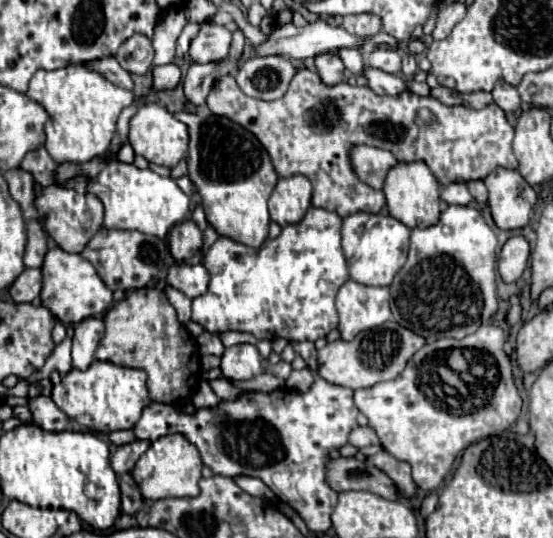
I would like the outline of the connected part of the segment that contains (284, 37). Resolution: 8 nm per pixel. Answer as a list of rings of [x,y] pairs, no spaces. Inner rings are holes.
[[[316,21],[316,23],[308,23],[306,27],[294,27],[292,23],[288,25],[278,25],[272,33],[266,35],[266,41],[260,43],[260,45],[252,45],[256,55],[260,57],[268,57],[268,55],[282,55],[282,57],[292,57],[292,59],[306,59],[306,57],[316,57],[320,53],[328,53],[328,51],[338,51],[342,47],[358,47],[364,55],[368,55],[370,51],[374,51],[376,45],[390,45],[390,47],[396,47],[396,39],[384,31],[380,31],[378,35],[370,37],[370,39],[362,39],[362,37],[354,37],[350,35],[348,31],[344,31],[342,27],[334,27],[334,25],[328,25],[326,21]]]

